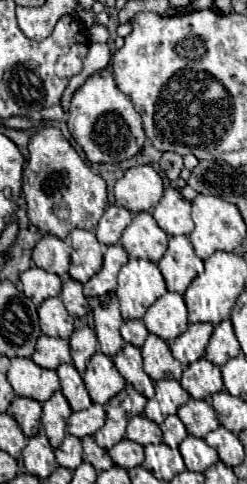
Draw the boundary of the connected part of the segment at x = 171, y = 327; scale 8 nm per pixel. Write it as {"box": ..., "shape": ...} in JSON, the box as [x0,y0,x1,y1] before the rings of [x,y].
{"box":[142,292,188,342],"shape":[[[166,292],[146,310],[142,320],[146,322],[148,332],[172,342],[188,328],[184,298],[178,292]]]}

